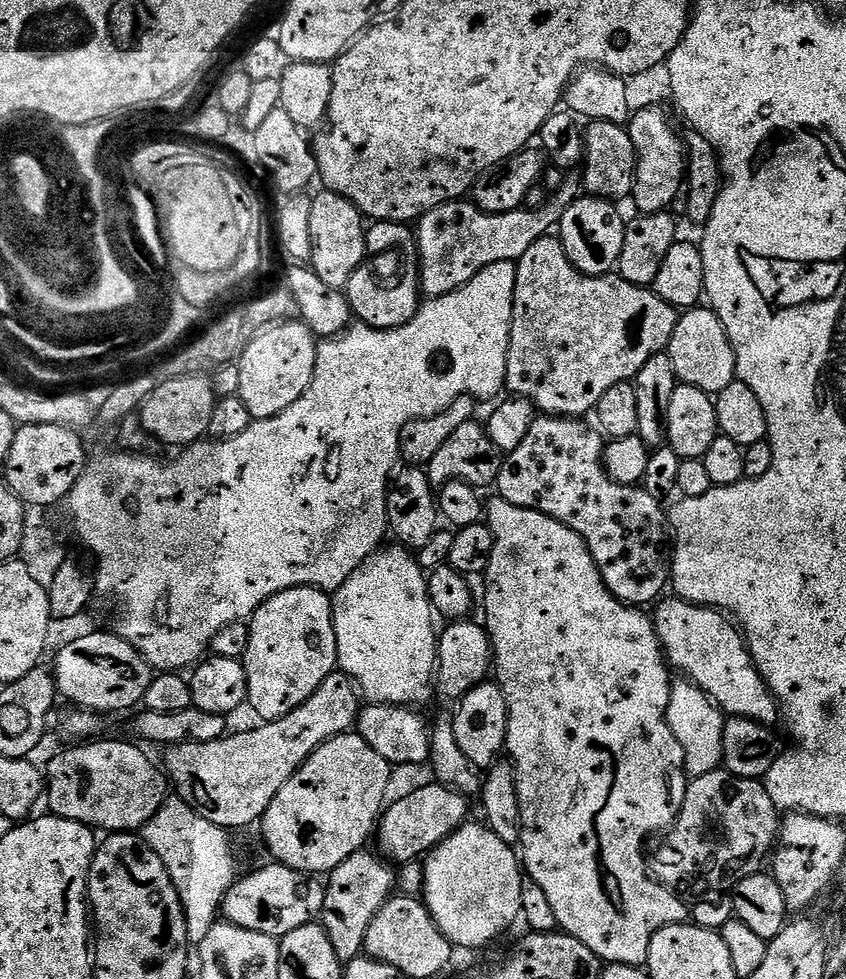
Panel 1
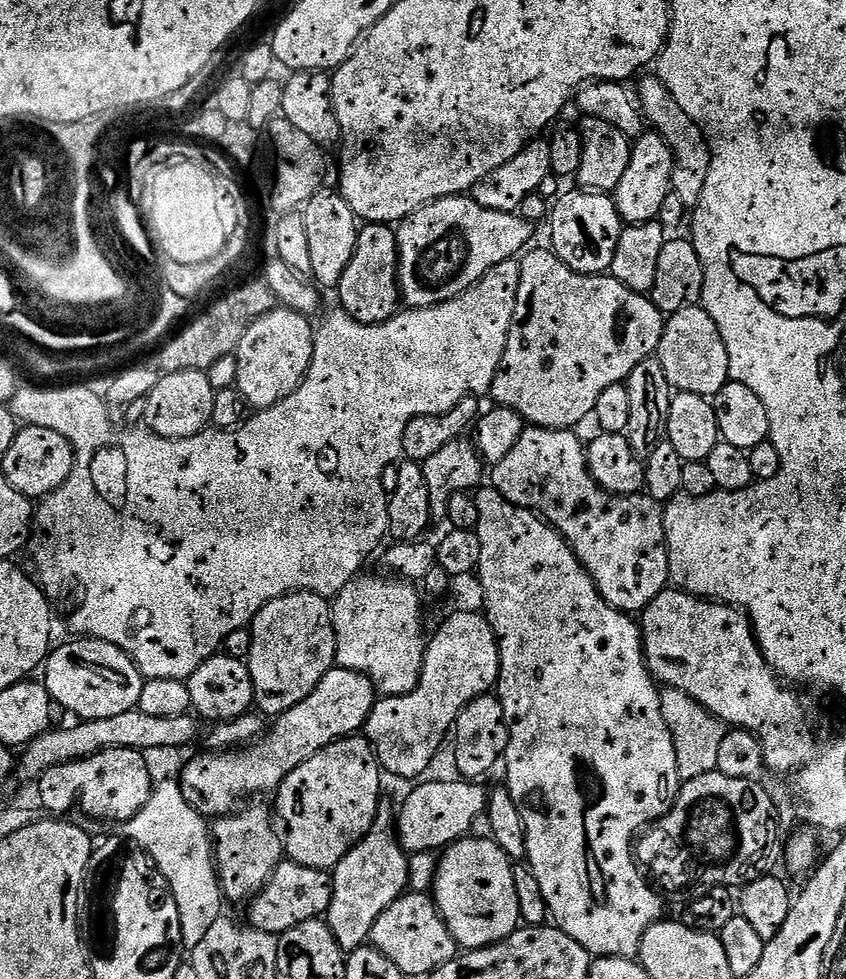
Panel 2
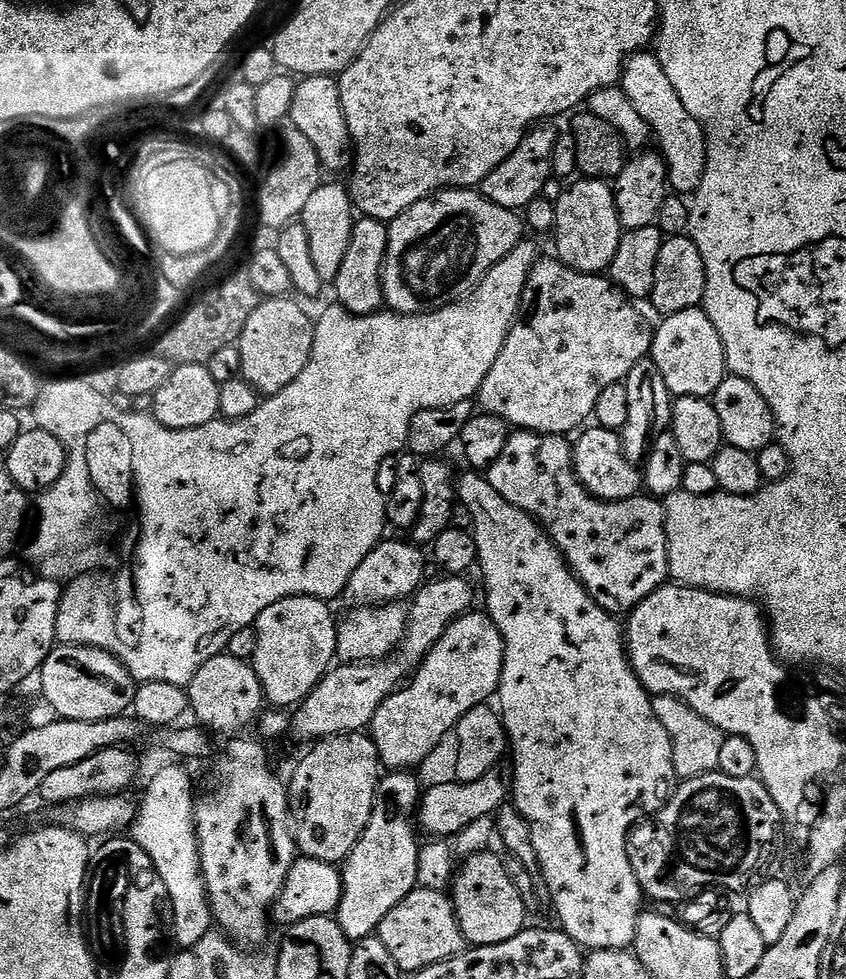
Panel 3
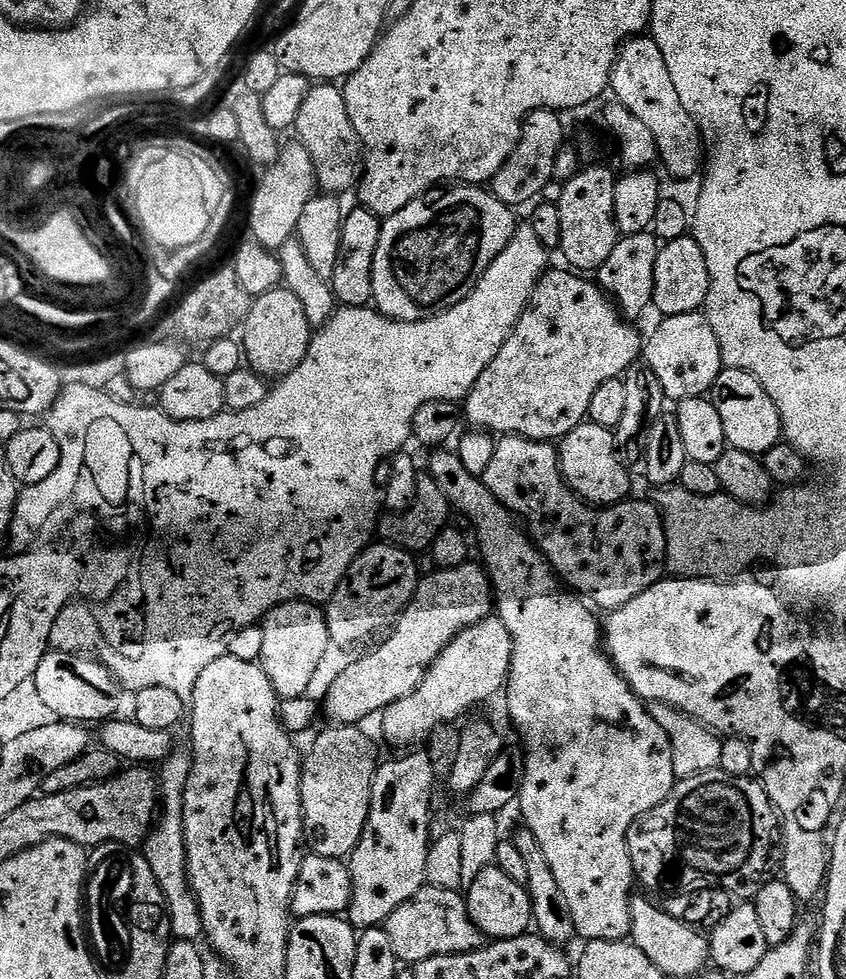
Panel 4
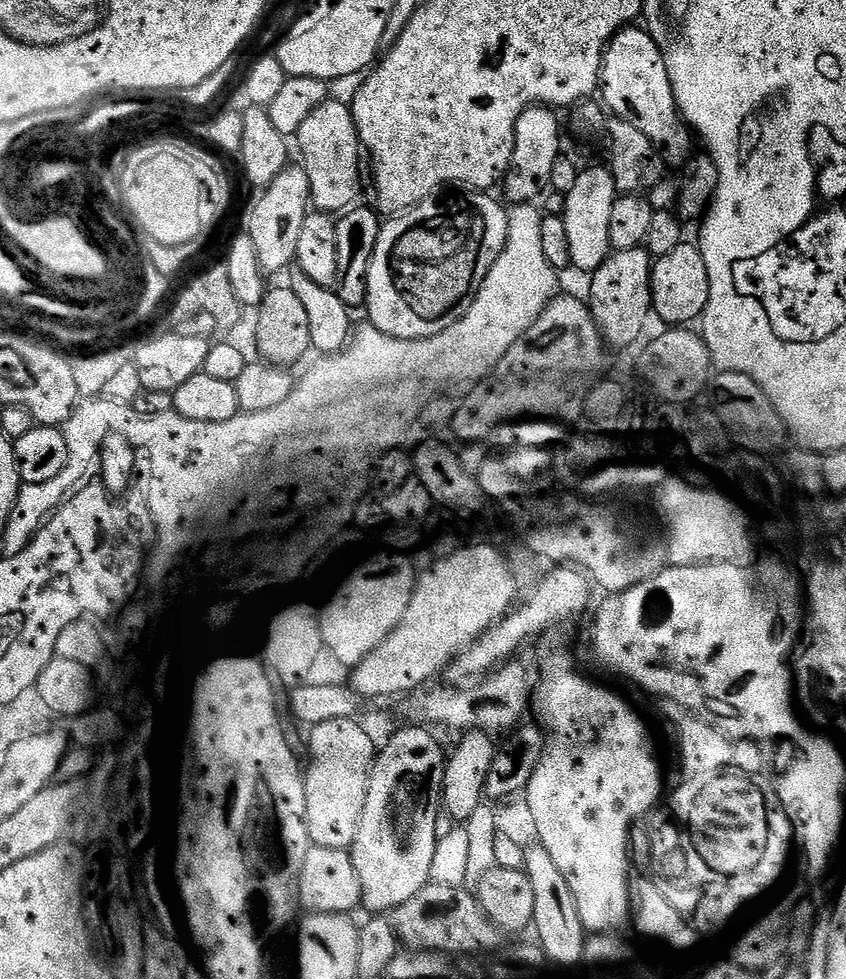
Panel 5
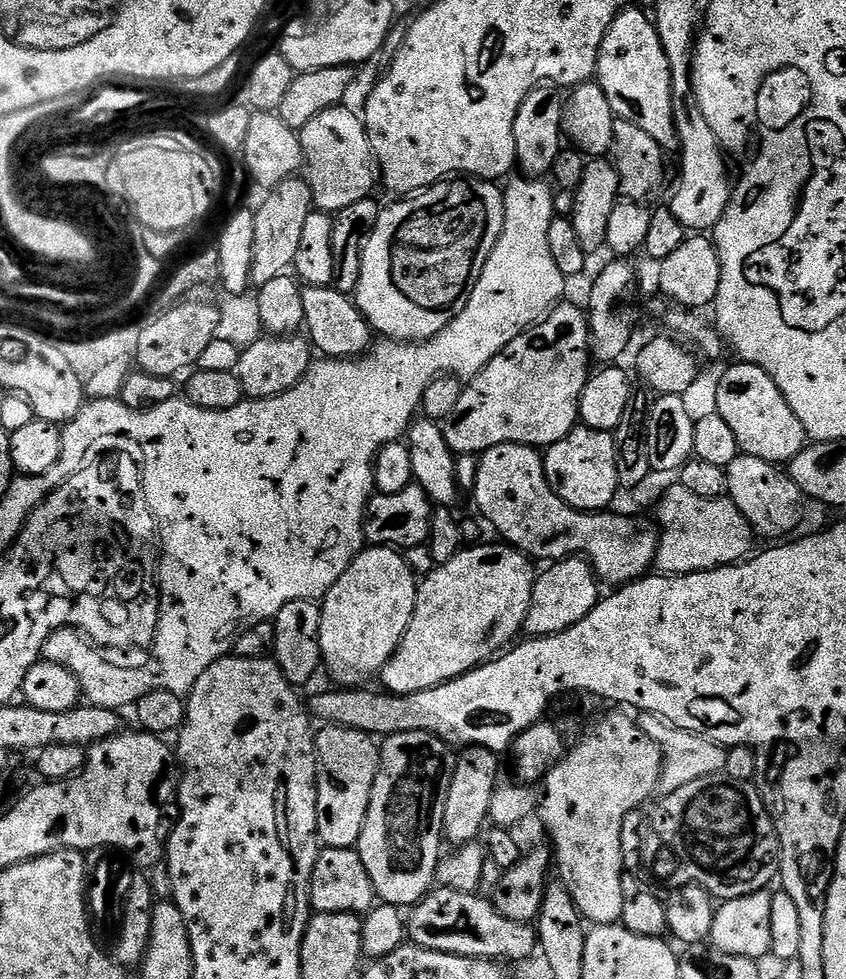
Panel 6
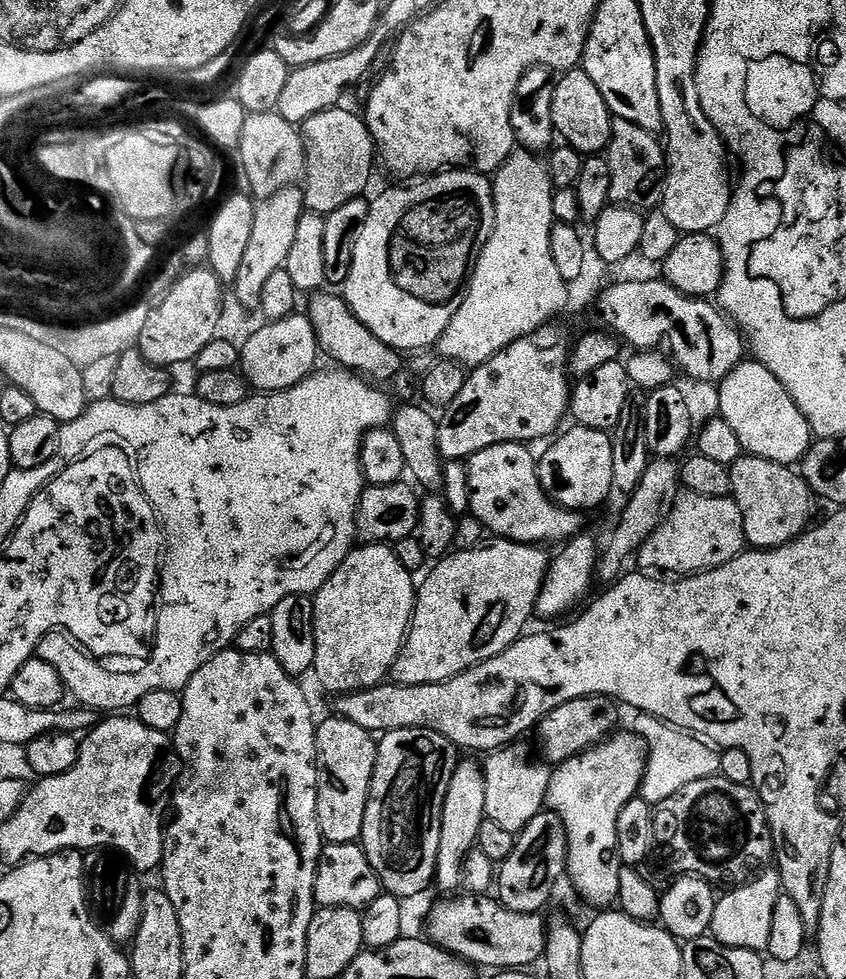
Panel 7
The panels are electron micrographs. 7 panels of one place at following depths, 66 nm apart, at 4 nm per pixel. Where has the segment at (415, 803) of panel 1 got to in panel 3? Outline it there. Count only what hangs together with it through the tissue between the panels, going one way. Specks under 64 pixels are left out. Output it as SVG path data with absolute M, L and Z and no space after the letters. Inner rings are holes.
M497 766L489 770L478 782L461 784L436 784L420 797L418 824L432 838L453 838L463 828L476 824L479 820L495 817L501 808L509 803L512 794L512 770L508 766Z

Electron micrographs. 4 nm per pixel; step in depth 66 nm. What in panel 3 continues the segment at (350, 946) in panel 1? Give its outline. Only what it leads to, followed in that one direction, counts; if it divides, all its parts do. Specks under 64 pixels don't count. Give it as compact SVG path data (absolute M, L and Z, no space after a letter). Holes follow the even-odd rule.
M392 770L381 779L376 787L376 805L370 814L370 822L362 834L362 838L350 850L347 860L343 861L342 871L344 874L344 885L342 886L342 902L334 914L338 926L342 926L342 934L353 942L359 942L373 935L379 929L382 918L402 902L402 898L409 896L418 887L418 854L420 853L421 841L416 840L417 825L414 817L420 807L422 787L415 780L413 773L408 770Z

